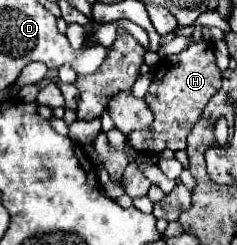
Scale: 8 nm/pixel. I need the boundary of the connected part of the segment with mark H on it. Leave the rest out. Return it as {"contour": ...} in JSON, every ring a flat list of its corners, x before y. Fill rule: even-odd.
{"contour":[[189,37,189,45,185,51,171,55,163,59,153,75,153,83,145,95,147,105,151,107,155,119,147,129,133,131,129,135,131,145,145,153,145,155,157,155,165,149,179,151,187,145,187,135,195,121,199,121,199,113,203,113,203,107,207,101,221,89,221,69,215,63,215,53,211,41,199,37]]}

